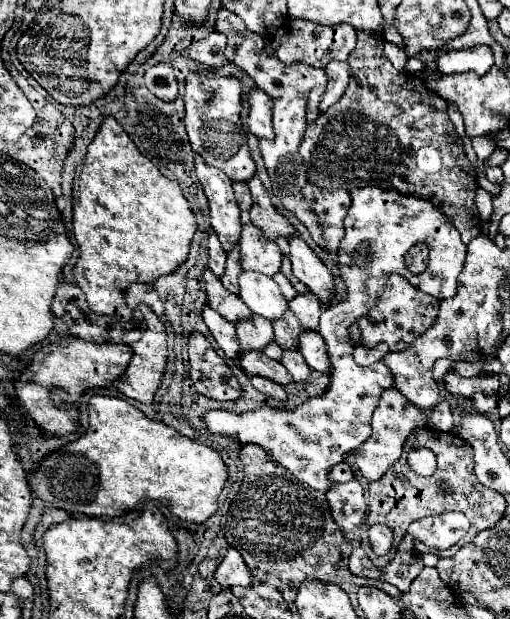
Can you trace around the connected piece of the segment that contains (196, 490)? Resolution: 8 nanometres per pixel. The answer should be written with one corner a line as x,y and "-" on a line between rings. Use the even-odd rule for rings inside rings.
93,395
87,409
91,423
89,431
81,439
47,455
41,467
31,473
31,477
37,481
33,489
35,497
43,499
45,503
53,503
67,513
81,513
89,517
119,517
133,511
141,499
157,499
179,519
197,525
205,523
217,511
217,497
227,481
227,467
215,449
179,435
165,423
145,417
137,407
119,397

